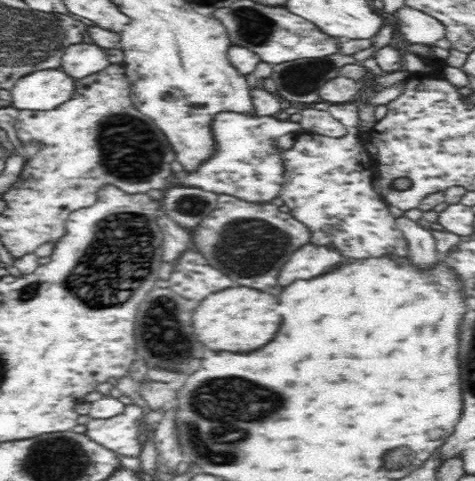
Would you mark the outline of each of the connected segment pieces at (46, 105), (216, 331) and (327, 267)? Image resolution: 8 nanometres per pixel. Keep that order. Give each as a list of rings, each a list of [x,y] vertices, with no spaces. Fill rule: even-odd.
[[[62,69],[31,72],[13,84],[11,106],[20,111],[51,111],[72,96],[74,84]]]
[[[228,288],[200,301],[194,310],[194,332],[198,340],[210,350],[228,352],[250,352],[256,350],[276,334],[280,326],[280,314],[276,312],[278,300],[266,292],[254,288]]]
[[[306,244],[288,258],[288,262],[280,270],[278,280],[280,280],[280,286],[288,286],[294,280],[310,280],[334,270],[342,262],[346,262],[346,258],[340,252],[332,248]]]

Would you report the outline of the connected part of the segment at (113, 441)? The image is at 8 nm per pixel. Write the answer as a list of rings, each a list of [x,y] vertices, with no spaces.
[[[128,404],[124,413],[109,419],[86,418],[84,435],[119,456],[138,457],[140,443],[136,442],[136,426],[141,426],[142,408]]]

